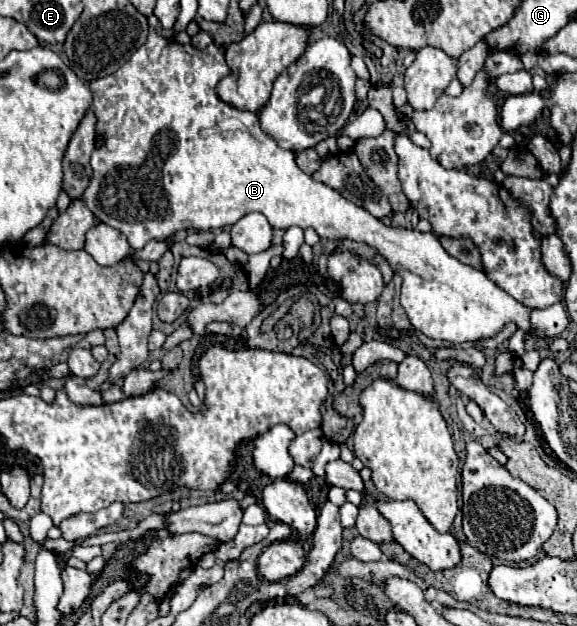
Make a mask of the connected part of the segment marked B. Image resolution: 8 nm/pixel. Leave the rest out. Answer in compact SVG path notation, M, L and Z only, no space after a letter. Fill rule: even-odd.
M150 30L146 44L138 48L138 52L134 52L124 66L110 76L88 82L94 94L92 110L98 120L96 132L104 142L92 154L94 174L84 192L84 202L100 222L106 222L108 226L126 234L130 246L140 250L146 242L164 240L178 230L218 230L236 224L244 214L260 212L276 230L300 226L302 230L314 228L320 238L328 240L350 238L366 242L388 260L396 274L402 276L400 304L410 324L428 338L452 344L478 342L494 338L506 324L512 322L520 330L530 332L532 308L498 288L482 270L452 258L430 232L386 226L362 206L356 206L340 196L334 188L304 174L296 166L294 154L280 148L262 132L256 114L236 110L216 96L216 84L228 74L230 68L216 44L206 46L200 52L190 44L182 46L176 40L162 38Z

